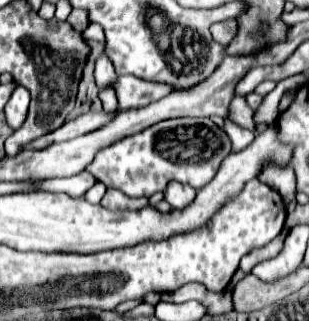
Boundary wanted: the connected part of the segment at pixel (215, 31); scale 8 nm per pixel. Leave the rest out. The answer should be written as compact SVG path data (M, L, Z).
M224 21L224 23L216 23L212 25L212 37L218 43L230 43L234 39L234 33L238 29L236 21Z

